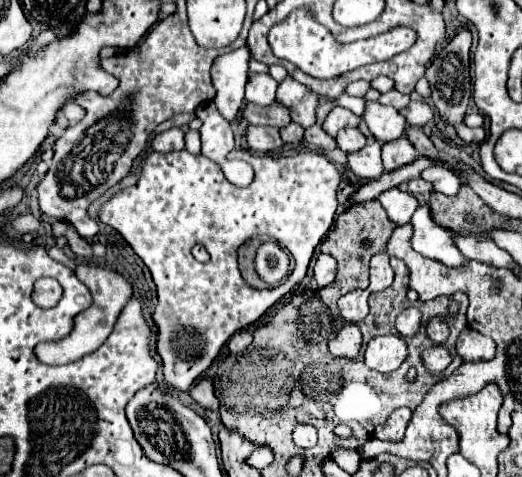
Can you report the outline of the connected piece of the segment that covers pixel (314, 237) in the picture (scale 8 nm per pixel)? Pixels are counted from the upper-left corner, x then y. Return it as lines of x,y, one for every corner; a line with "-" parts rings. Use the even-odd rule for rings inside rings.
235,149
227,155
227,159
243,159
255,169
255,179
249,187
241,189
241,187
231,185
225,179
221,167
203,155
191,155
187,151
151,153
139,175
139,181
131,187
121,189
107,203
99,207
97,219
113,227
115,231
119,231
121,237
131,245
131,249
143,259
143,263
151,271
151,277
157,285
157,299
159,299
159,305
155,307
155,313
153,313
153,321
159,329
157,349
163,359
165,381
179,391
191,389
193,381
203,371
209,369
214,359
220,354
223,343
231,335
255,323
275,301
279,301
281,297
293,291
293,287
305,277
313,251
319,245
319,241
325,237
325,233
329,231
335,211
337,211
337,187
339,187
341,175
337,167
321,153
269,157
269,155
253,155
253,153
-
253,235
269,235
271,239
279,239
279,243
283,239
283,247
295,259
293,273
287,279
283,279
281,285
273,289
259,291
259,289
249,287
241,279
241,273
237,267
237,249
-
195,243
205,245
205,249
211,255
209,263
199,263
193,259
191,247
-
193,334
198,334
203,341
197,337
197,345
195,345
-
199,345
202,345
200,352
193,355
193,349
199,349

